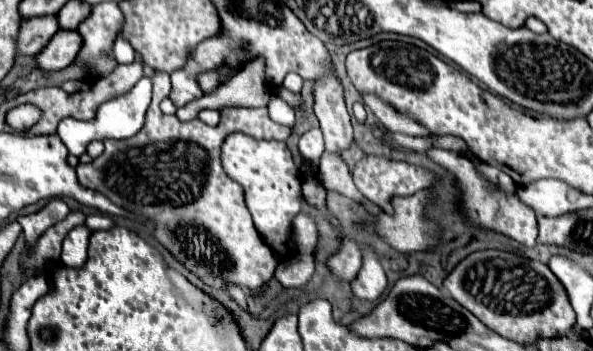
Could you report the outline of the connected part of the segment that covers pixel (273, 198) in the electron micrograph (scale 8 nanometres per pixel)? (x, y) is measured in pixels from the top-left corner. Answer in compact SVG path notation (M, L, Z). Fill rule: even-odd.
M243 133L229 135L223 143L221 161L225 173L243 185L245 201L253 215L255 229L259 235L273 233L273 239L265 239L281 257L295 255L295 245L291 241L291 219L301 209L301 175L293 163L293 157L283 141L259 141Z

